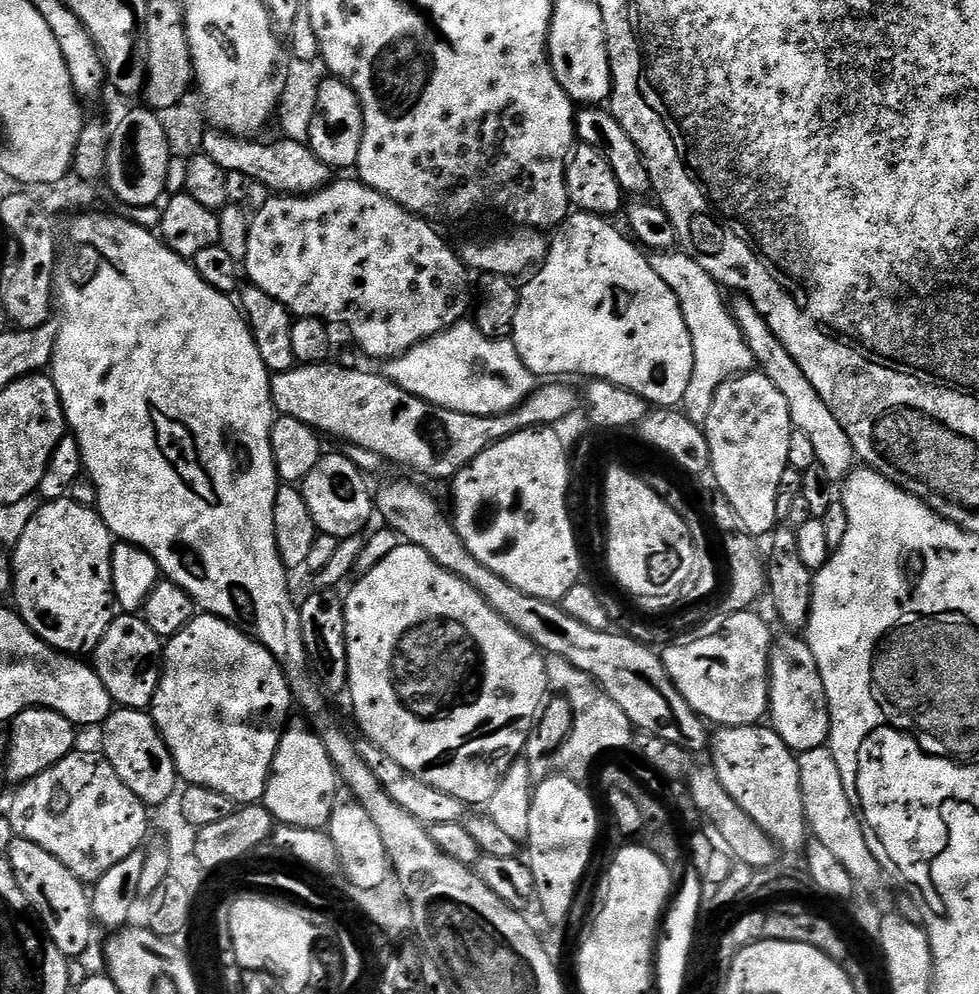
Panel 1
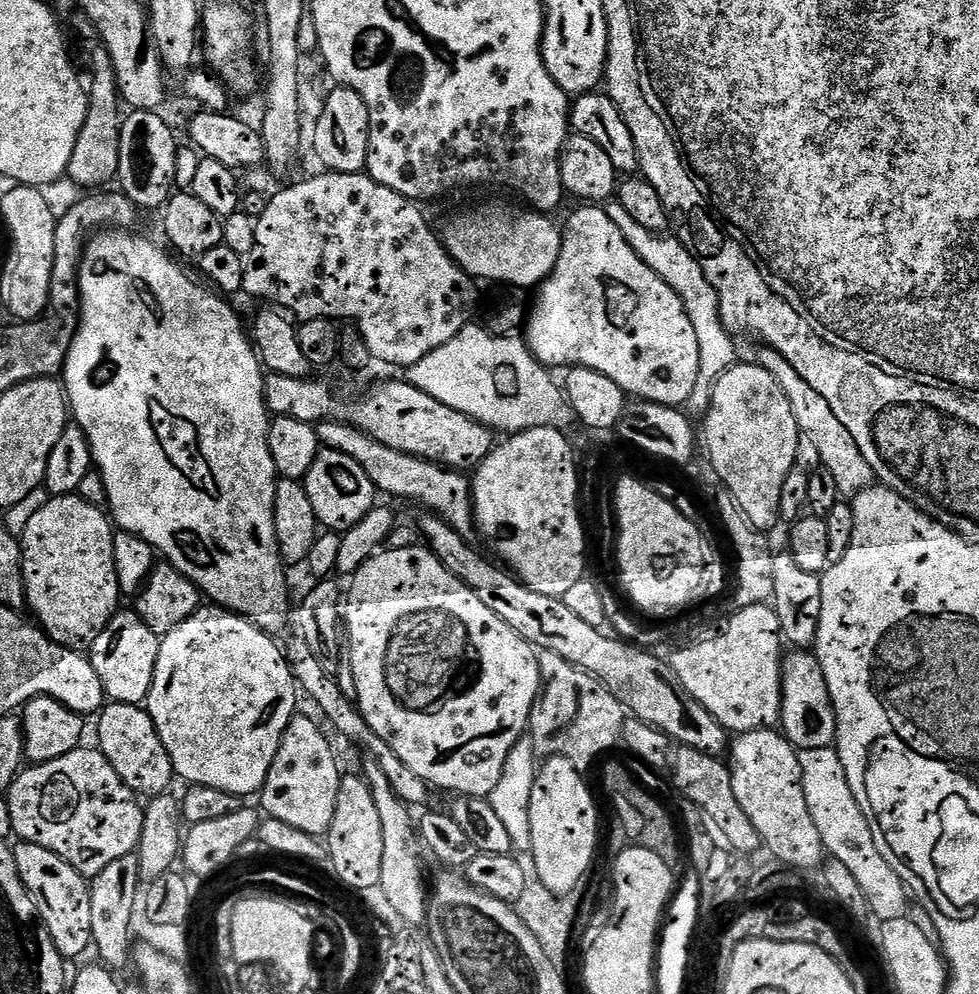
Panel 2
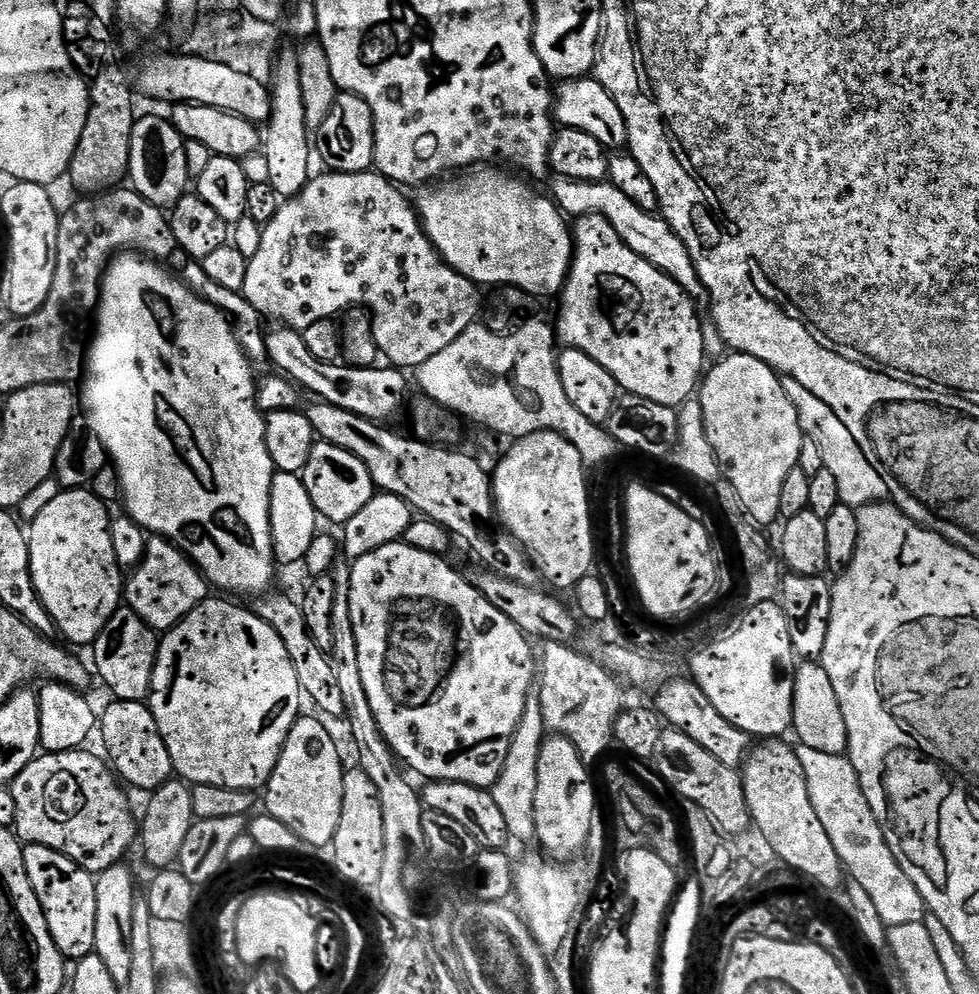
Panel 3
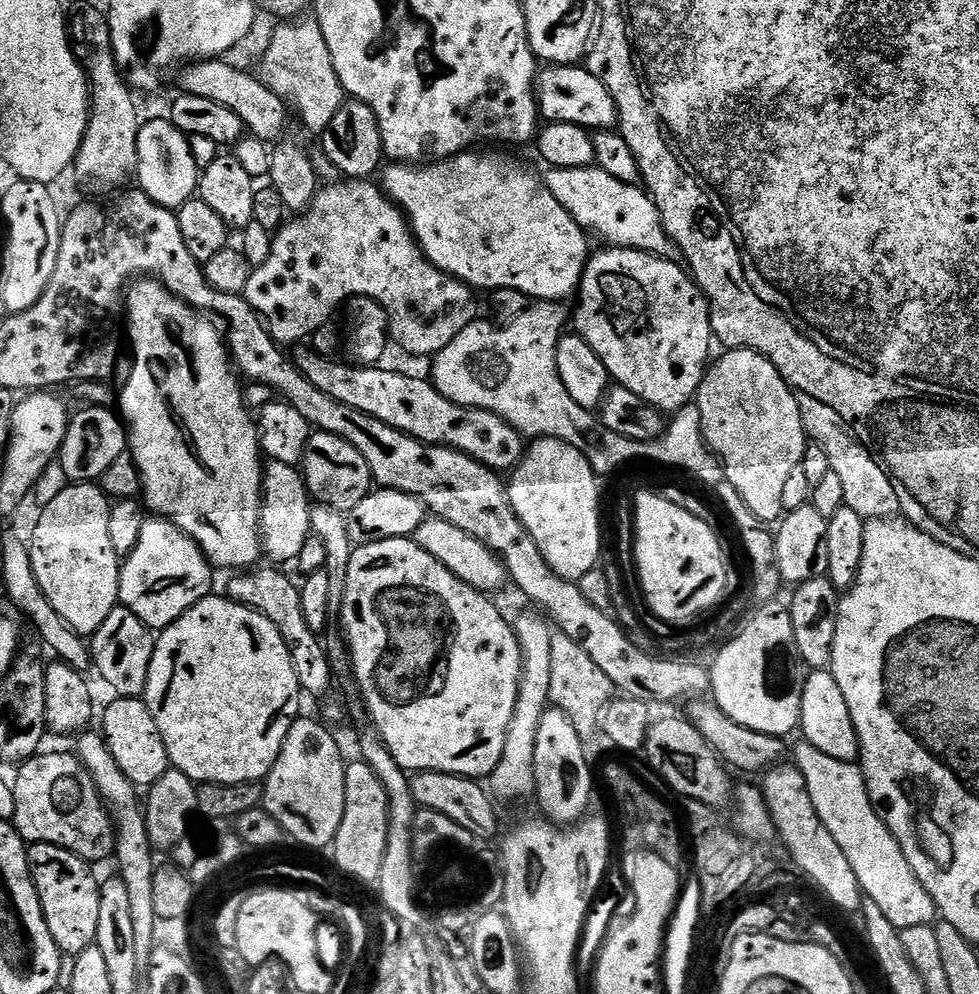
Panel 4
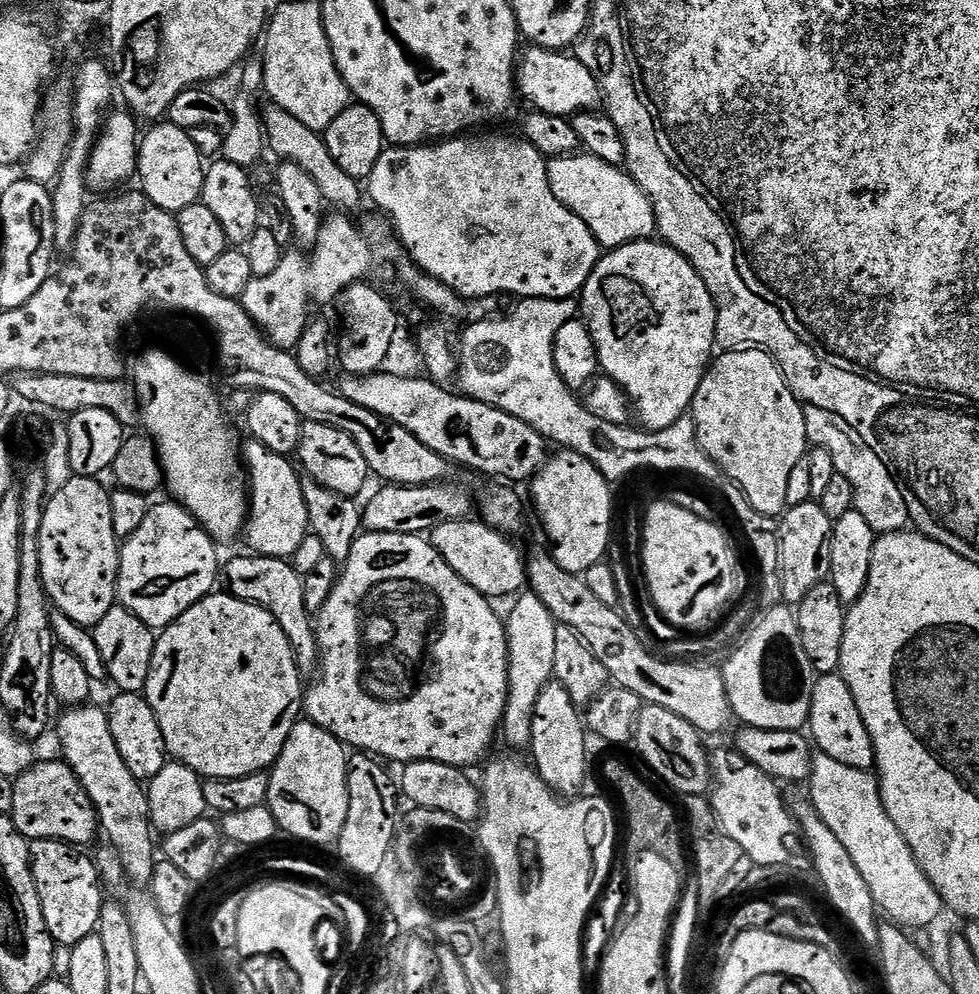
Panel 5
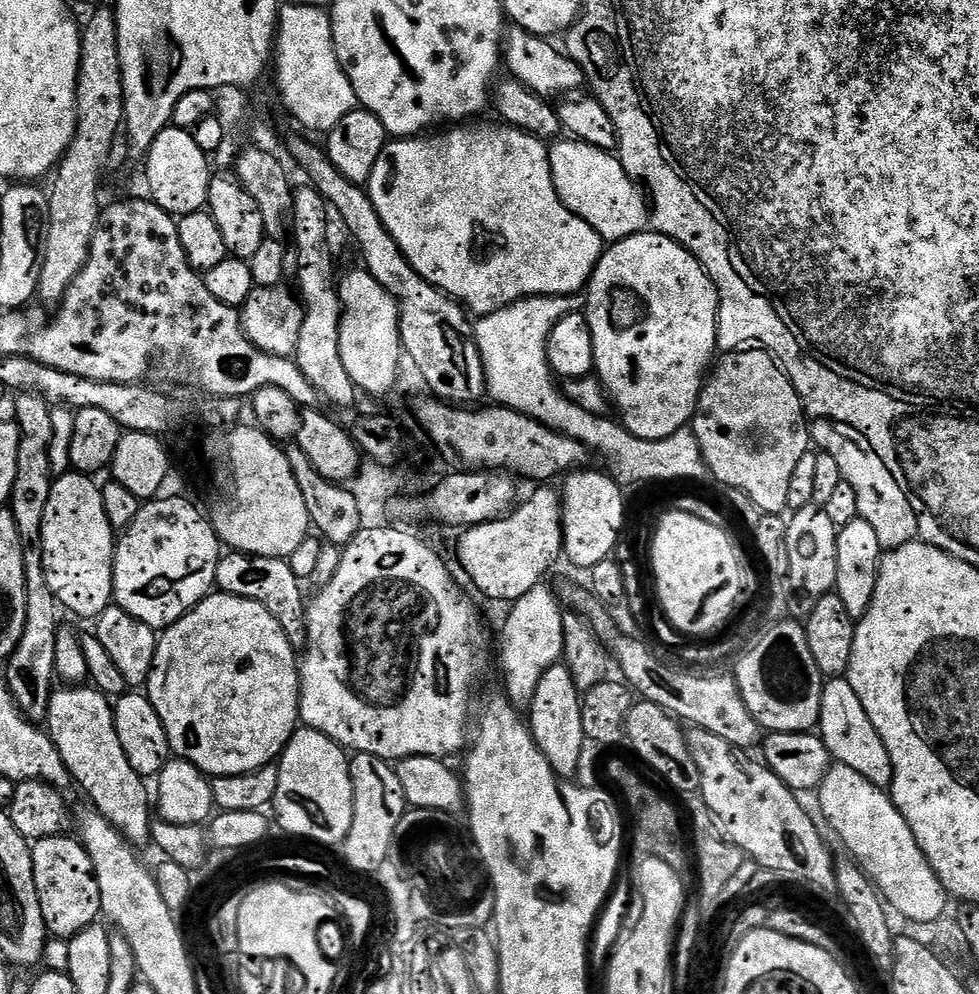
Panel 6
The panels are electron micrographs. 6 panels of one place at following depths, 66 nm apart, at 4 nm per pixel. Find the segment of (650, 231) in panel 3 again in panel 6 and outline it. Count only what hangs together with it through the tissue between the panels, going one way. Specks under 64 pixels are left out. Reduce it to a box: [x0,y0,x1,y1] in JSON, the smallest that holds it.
[548,138,649,242]

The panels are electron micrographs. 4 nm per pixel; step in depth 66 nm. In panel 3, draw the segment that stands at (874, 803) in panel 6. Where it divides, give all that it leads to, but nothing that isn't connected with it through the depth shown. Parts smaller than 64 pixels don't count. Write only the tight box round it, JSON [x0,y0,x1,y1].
[795,743,926,928]

